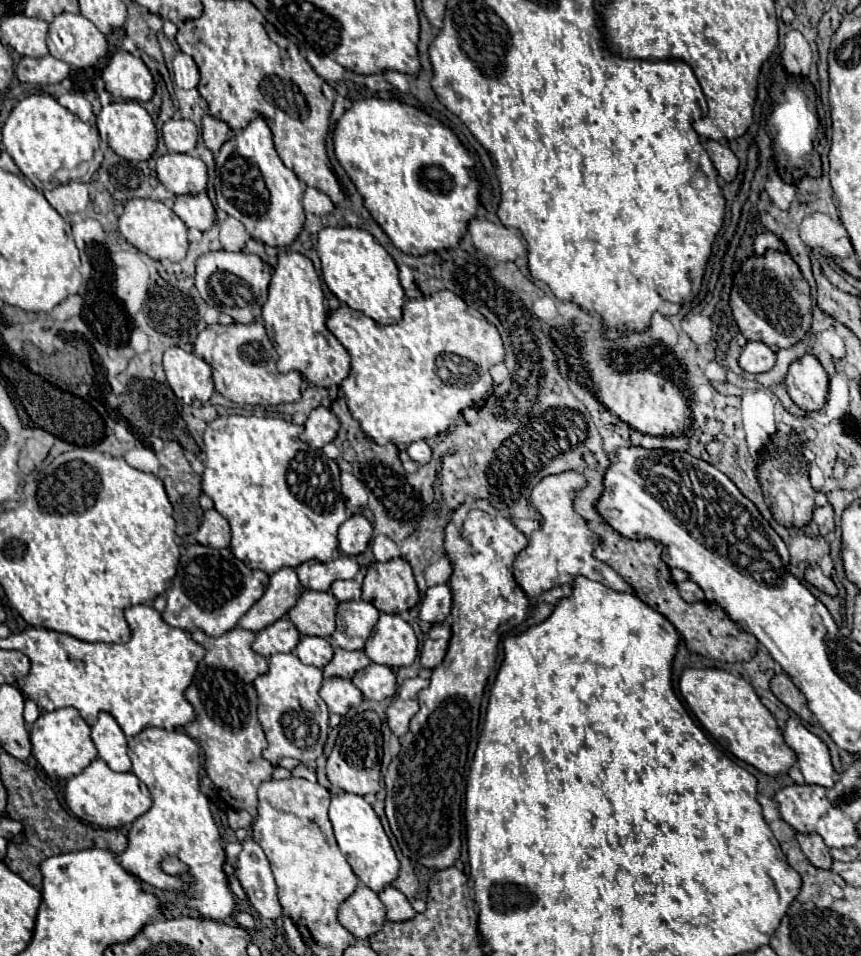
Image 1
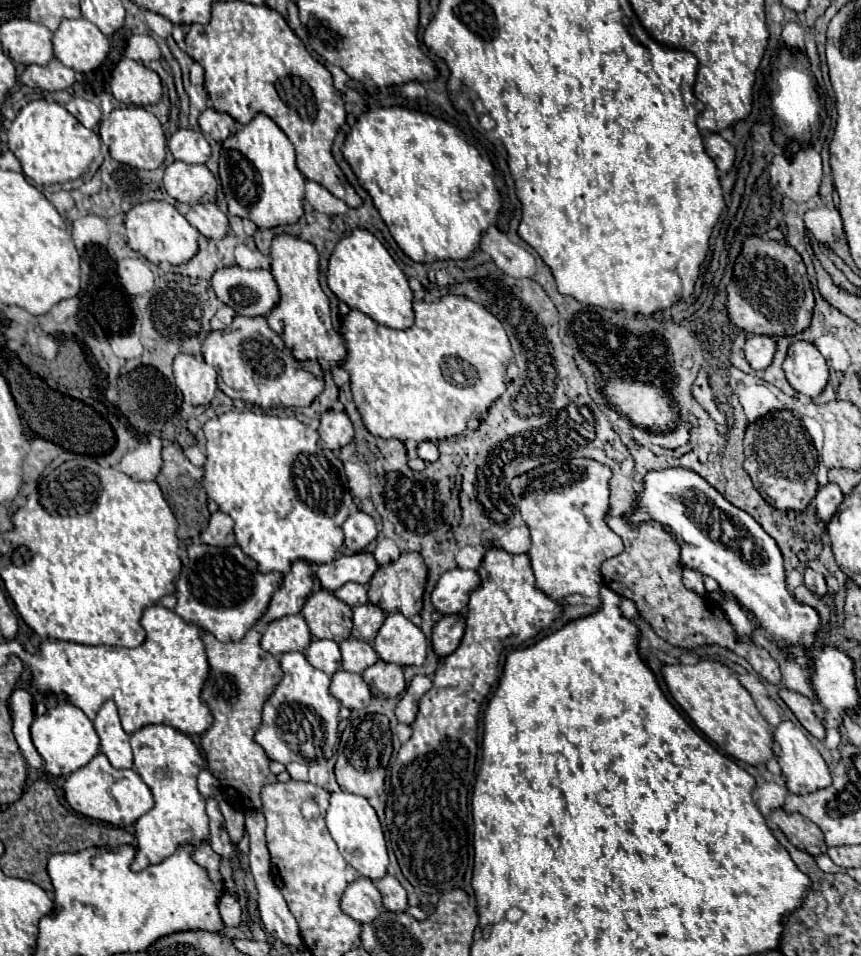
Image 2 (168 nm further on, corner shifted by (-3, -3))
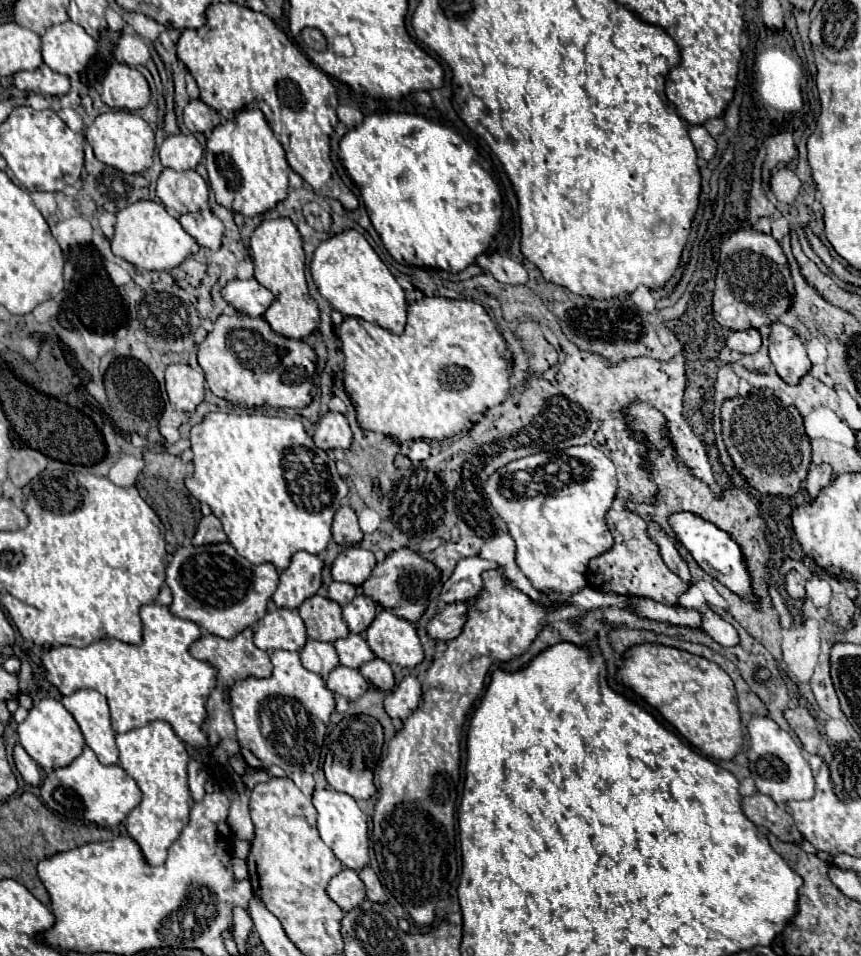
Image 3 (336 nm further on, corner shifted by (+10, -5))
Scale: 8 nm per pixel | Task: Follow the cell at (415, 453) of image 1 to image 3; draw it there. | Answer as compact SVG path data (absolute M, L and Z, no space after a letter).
M415 440L409 448L409 458L413 462L419 462L419 460L427 460L430 456L430 446L425 440Z

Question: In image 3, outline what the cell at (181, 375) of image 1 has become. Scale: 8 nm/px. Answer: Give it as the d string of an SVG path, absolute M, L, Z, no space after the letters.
M169 364L165 370L169 402L181 412L195 412L205 396L205 376L189 364Z

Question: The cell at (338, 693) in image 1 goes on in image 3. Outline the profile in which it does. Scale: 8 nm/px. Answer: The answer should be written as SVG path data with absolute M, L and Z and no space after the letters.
M337 666L333 672L329 672L329 676L325 678L325 684L333 694L339 694L349 702L355 702L357 698L361 698L369 688L365 678L357 670L347 666Z

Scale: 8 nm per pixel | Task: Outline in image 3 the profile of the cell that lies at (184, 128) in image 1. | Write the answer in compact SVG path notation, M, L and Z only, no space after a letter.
M193 134L167 136L165 142L159 146L159 158L165 168L177 172L193 170L203 158L203 148Z

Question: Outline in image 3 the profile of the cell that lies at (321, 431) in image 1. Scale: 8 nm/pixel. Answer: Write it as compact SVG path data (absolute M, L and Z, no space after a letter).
M327 412L321 416L321 420L315 424L315 434L313 434L315 446L323 450L333 450L333 448L349 448L351 446L351 430L347 424L347 418L339 412Z

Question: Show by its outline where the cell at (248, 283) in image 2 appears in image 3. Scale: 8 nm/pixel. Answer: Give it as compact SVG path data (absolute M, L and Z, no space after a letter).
M255 278L229 280L223 286L221 296L229 306L247 316L263 316L273 302L273 294L265 286L261 286Z

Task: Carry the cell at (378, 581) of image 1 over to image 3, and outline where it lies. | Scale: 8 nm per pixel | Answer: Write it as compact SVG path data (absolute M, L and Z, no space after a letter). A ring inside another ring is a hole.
M395 550L391 552L383 562L379 562L373 572L371 572L371 578L365 580L361 584L363 588L363 594L365 596L371 596L375 602L381 600L381 602L387 602L387 608L393 610L393 614L397 614L399 618L403 620L409 620L409 622L417 622L419 616L423 614L425 606L427 606L427 598L429 598L429 592L433 588L433 584L439 580L439 570L427 562L425 558L421 558L419 554L415 554L413 550ZM409 582L409 596L405 596L405 584ZM381 592L385 596L391 596L395 594L395 598L381 598Z

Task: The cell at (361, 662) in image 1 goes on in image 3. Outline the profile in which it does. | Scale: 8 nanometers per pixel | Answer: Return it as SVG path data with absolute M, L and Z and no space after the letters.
M349 634L347 638L337 640L333 646L337 650L339 664L347 666L347 668L359 668L365 662L375 658L375 654L371 654L371 648L367 646L367 642L361 634Z

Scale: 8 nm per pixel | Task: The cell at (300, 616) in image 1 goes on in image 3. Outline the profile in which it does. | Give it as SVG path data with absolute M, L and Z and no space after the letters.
M311 596L297 608L301 620L307 628L309 640L319 642L335 642L339 638L347 638L349 630L341 618L341 606L323 596Z

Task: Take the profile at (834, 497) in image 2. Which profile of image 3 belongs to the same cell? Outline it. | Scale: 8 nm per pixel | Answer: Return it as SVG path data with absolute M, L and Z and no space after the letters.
M821 464L821 466L811 466L809 476L807 476L807 492L811 498L817 498L823 488L831 484L831 466Z

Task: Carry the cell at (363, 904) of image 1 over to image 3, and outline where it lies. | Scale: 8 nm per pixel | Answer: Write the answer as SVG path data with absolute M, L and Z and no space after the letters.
M345 868L335 878L331 878L327 894L343 912L349 912L365 900L365 886L355 870Z

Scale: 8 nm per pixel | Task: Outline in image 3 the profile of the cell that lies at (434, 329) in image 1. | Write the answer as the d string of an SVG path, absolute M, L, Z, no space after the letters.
M424 296L418 300L412 301L407 308L407 326L405 332L401 336L391 334L375 324L363 322L361 318L345 318L343 324L339 326L339 340L341 340L341 352L345 354L345 364L343 364L343 386L347 396L351 398L355 410L357 410L357 422L363 430L371 430L371 432L379 432L397 440L443 440L443 438L451 438L455 434L459 434L467 422L469 416L473 414L481 414L491 406L501 404L507 398L507 390L509 390L509 362L505 360L505 350L507 344L503 340L503 336L499 334L497 326L493 324L493 320L487 316L487 312L483 310L483 306L479 306L477 302L471 300L451 300L445 297L427 297Z

